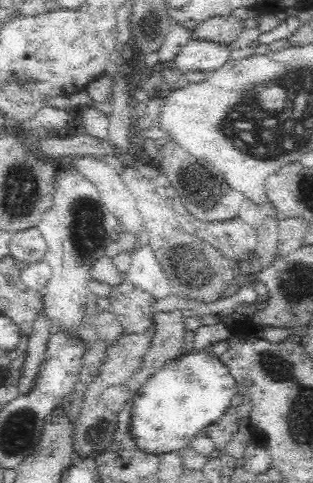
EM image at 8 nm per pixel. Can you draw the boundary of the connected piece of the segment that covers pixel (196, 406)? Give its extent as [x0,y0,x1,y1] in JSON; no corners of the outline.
[132,349,238,455]

